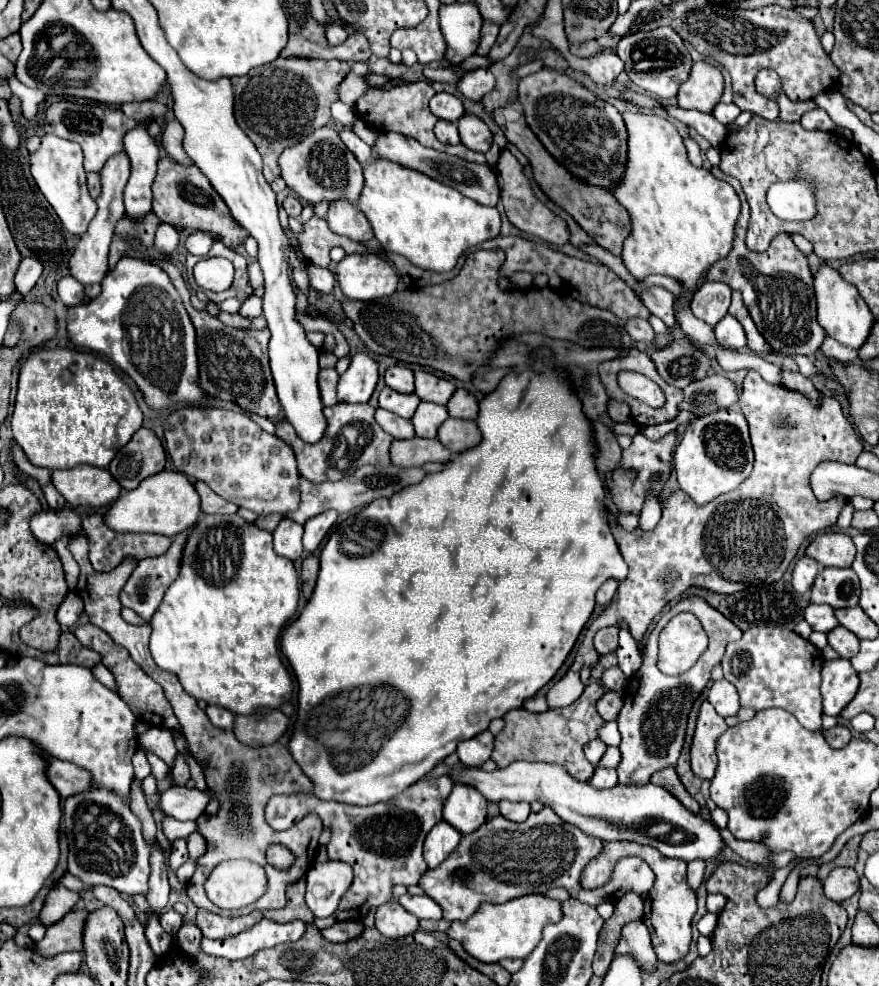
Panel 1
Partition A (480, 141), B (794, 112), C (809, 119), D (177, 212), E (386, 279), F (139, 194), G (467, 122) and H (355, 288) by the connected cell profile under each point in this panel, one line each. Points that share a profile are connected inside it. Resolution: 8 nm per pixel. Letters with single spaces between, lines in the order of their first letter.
A G
B
C
D
E H
F

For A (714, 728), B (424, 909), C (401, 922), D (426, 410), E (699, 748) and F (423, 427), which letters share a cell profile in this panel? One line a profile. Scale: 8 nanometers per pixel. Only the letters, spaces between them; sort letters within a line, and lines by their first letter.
A E
B
C
D F

